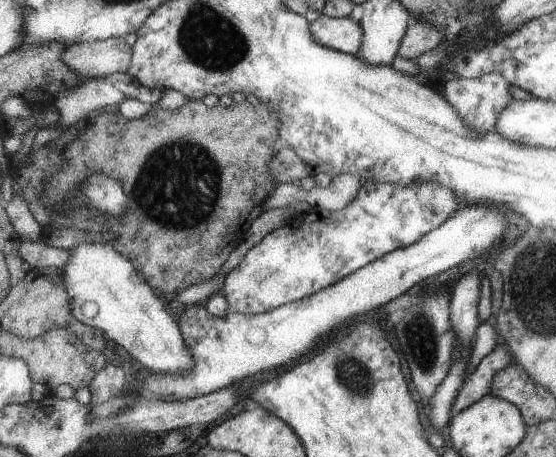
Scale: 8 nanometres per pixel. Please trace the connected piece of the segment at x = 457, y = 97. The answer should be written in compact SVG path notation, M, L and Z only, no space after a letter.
M492 72L481 75L479 78L450 76L444 79L441 90L446 99L458 110L463 120L469 126L474 126L480 134L485 134L494 131L498 116L514 101L511 87L508 78Z

